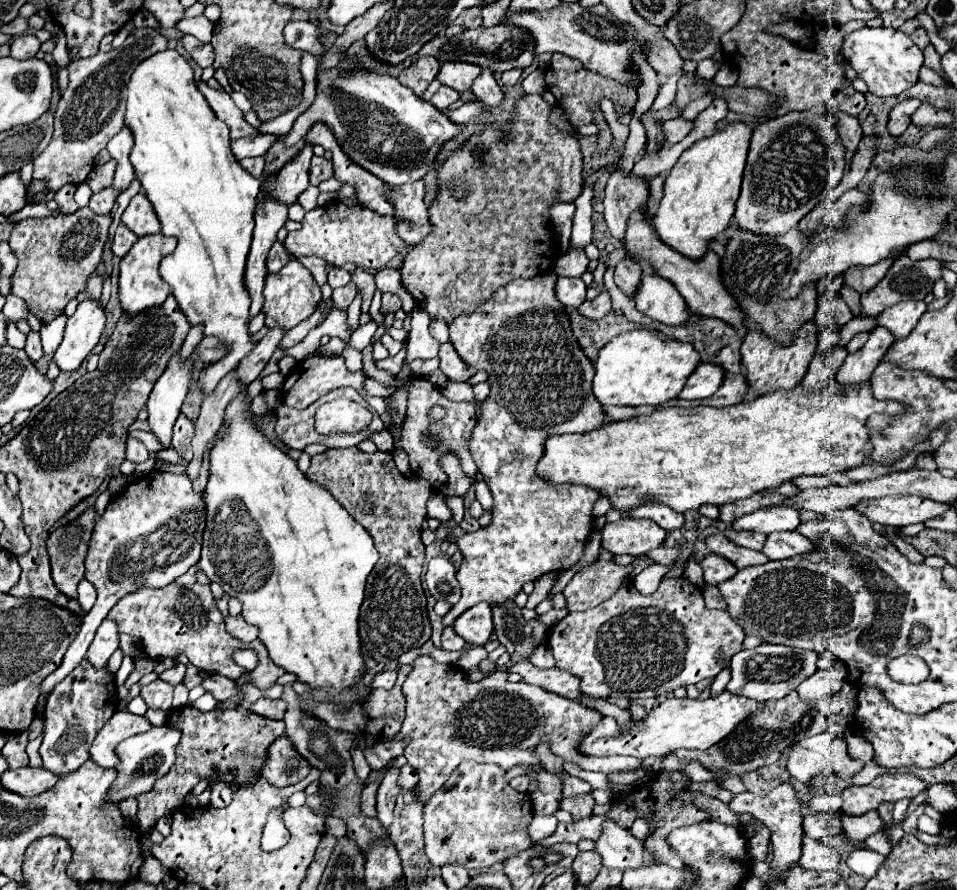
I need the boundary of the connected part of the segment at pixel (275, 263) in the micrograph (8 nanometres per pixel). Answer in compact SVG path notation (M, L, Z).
M275 242L269 250L269 256L267 256L267 270L279 272L289 260L291 260L291 254L285 250L285 246L281 242Z

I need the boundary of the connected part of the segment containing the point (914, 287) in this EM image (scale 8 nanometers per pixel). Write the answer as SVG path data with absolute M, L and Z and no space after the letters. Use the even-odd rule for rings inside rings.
M903 254L893 262L893 266L887 270L885 278L875 288L861 294L861 314L879 316L885 308L889 308L901 300L923 300L933 290L933 284L937 278L941 278L941 262L939 260L927 258L927 260L911 262L911 258Z

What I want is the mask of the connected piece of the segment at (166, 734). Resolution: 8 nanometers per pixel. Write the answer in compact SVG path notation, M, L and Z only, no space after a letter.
M153 726L149 732L141 732L137 736L131 736L129 740L121 742L117 746L121 764L117 766L117 780L113 782L113 786L109 790L109 800L121 802L129 796L139 796L139 794L151 790L155 780L159 776L163 776L165 772L169 772L169 768L173 766L175 748L177 748L179 740L181 740L181 732L177 732L177 728Z

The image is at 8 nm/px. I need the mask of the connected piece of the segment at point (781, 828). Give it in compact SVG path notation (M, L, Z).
M783 782L781 786L773 788L769 792L769 796L759 798L752 792L741 792L735 794L733 800L729 802L729 808L733 812L749 812L753 814L757 820L761 820L769 830L771 830L771 844L773 844L773 864L771 864L771 874L779 874L783 870L787 870L795 860L801 858L801 840L803 840L803 802L797 796L797 790L789 784Z

